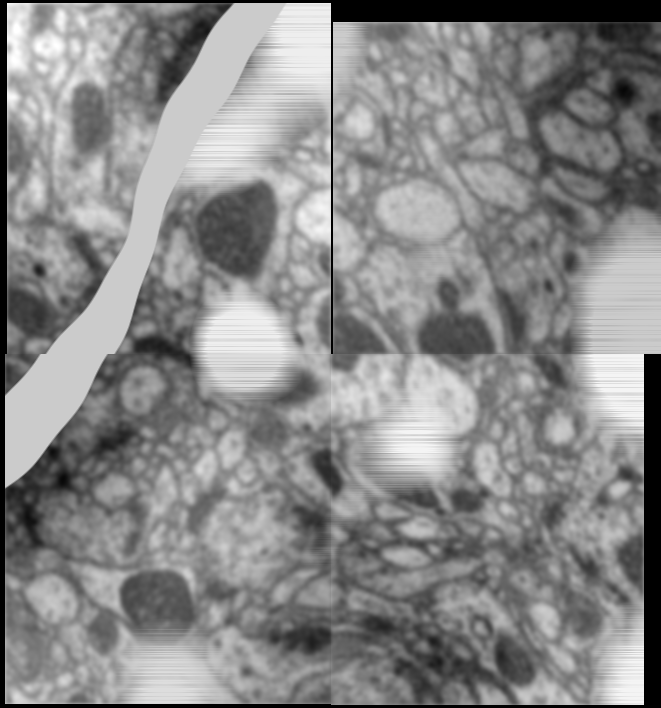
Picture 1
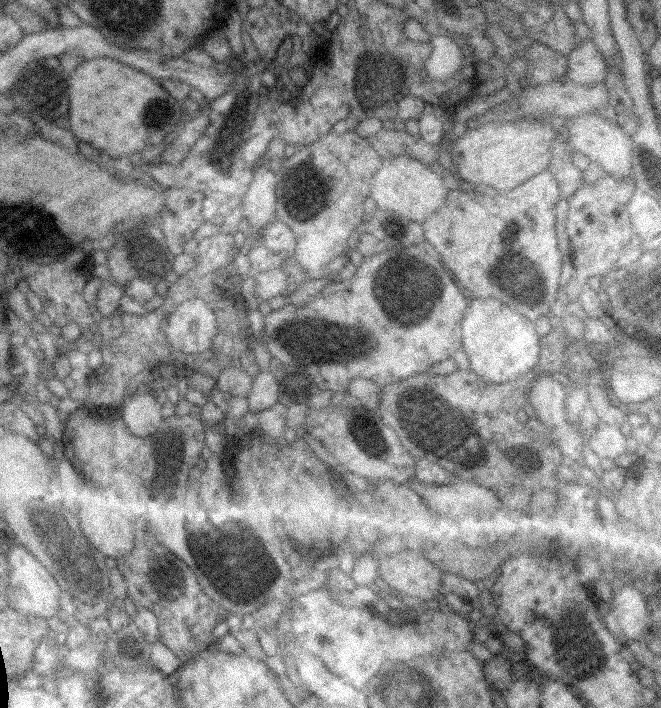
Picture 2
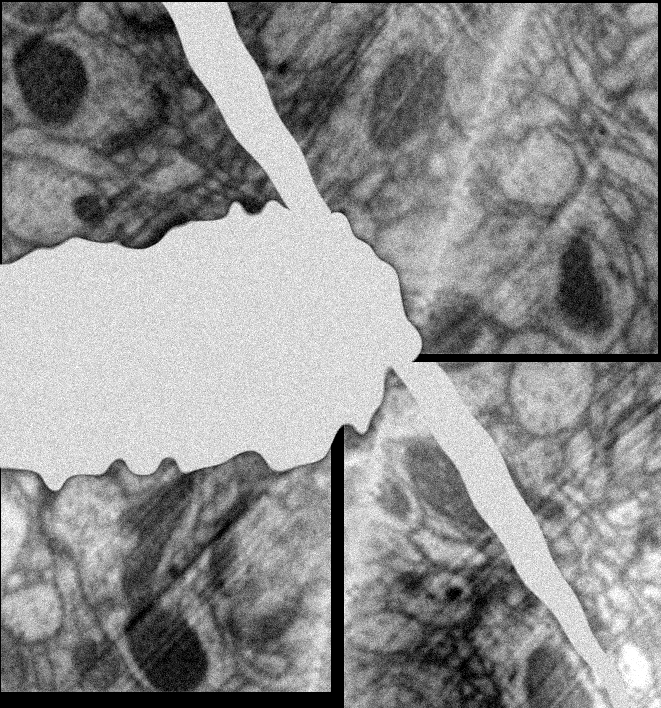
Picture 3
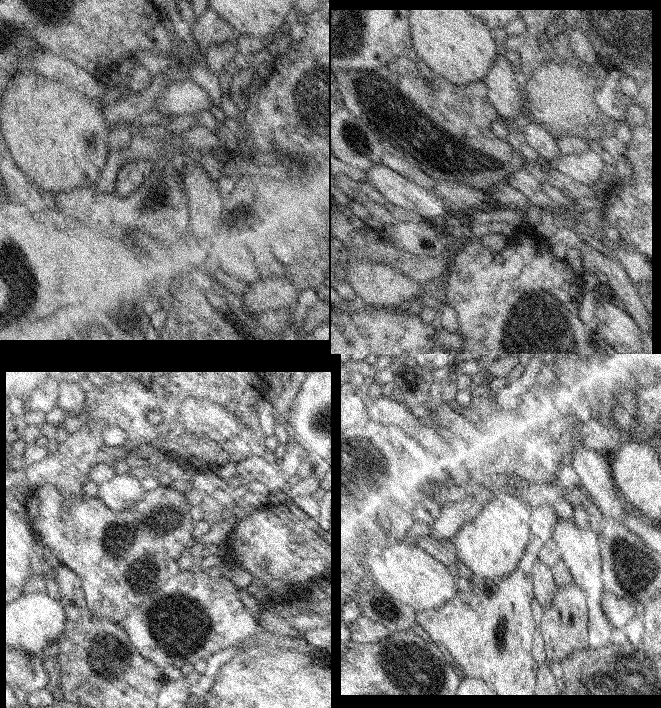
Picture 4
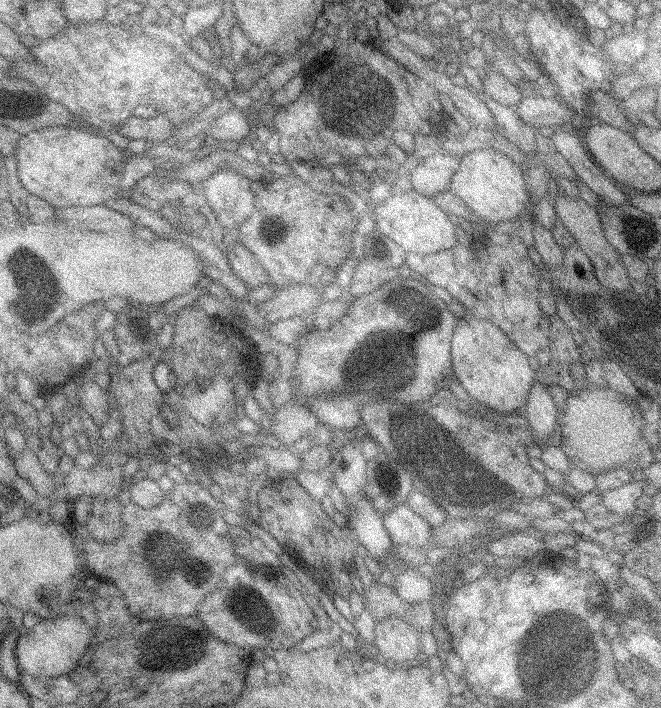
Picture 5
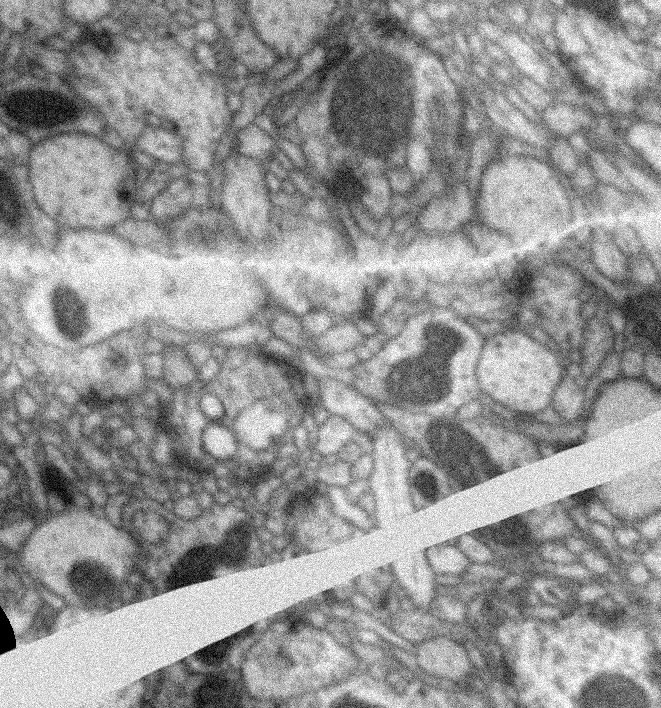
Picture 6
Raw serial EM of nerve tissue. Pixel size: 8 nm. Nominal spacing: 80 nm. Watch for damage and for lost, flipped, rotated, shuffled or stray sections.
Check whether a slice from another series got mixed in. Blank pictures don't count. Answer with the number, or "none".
none

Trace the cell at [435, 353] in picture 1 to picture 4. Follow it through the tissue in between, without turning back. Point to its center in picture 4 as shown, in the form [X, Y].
[499, 637]

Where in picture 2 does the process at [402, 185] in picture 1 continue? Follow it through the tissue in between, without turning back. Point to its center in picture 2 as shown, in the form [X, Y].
[505, 155]

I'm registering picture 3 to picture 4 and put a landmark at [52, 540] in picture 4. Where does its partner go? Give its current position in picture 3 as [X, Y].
[66, 527]

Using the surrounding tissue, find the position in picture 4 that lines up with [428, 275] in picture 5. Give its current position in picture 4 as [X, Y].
[434, 633]

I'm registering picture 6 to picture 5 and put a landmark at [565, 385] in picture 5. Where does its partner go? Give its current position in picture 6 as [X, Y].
[595, 380]

